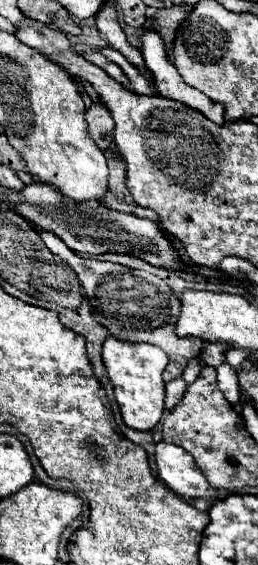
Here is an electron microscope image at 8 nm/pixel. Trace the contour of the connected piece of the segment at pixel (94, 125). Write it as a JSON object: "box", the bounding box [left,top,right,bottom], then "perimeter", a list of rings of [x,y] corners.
{"box":[86,102,114,150],"perimeter":[[[94,102],[88,110],[86,110],[86,122],[90,128],[90,136],[94,138],[96,146],[106,150],[108,144],[114,138],[114,120],[110,110],[106,108],[104,102]]]}

